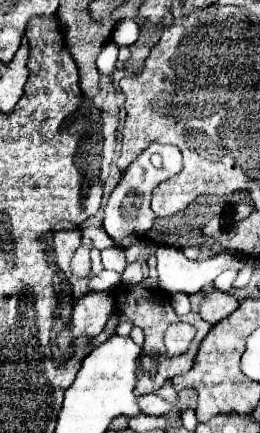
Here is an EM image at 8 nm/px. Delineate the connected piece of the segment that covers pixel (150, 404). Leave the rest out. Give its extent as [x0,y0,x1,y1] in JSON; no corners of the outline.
[139,396,169,416]

